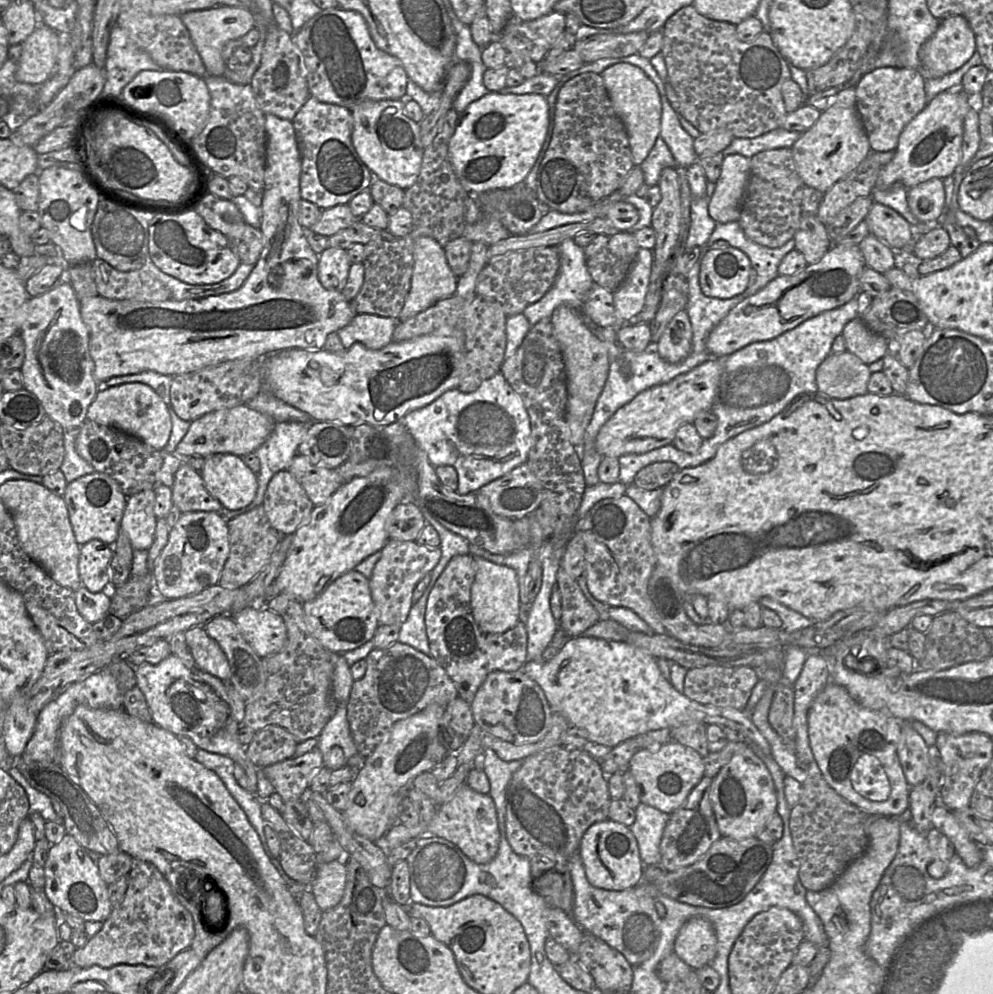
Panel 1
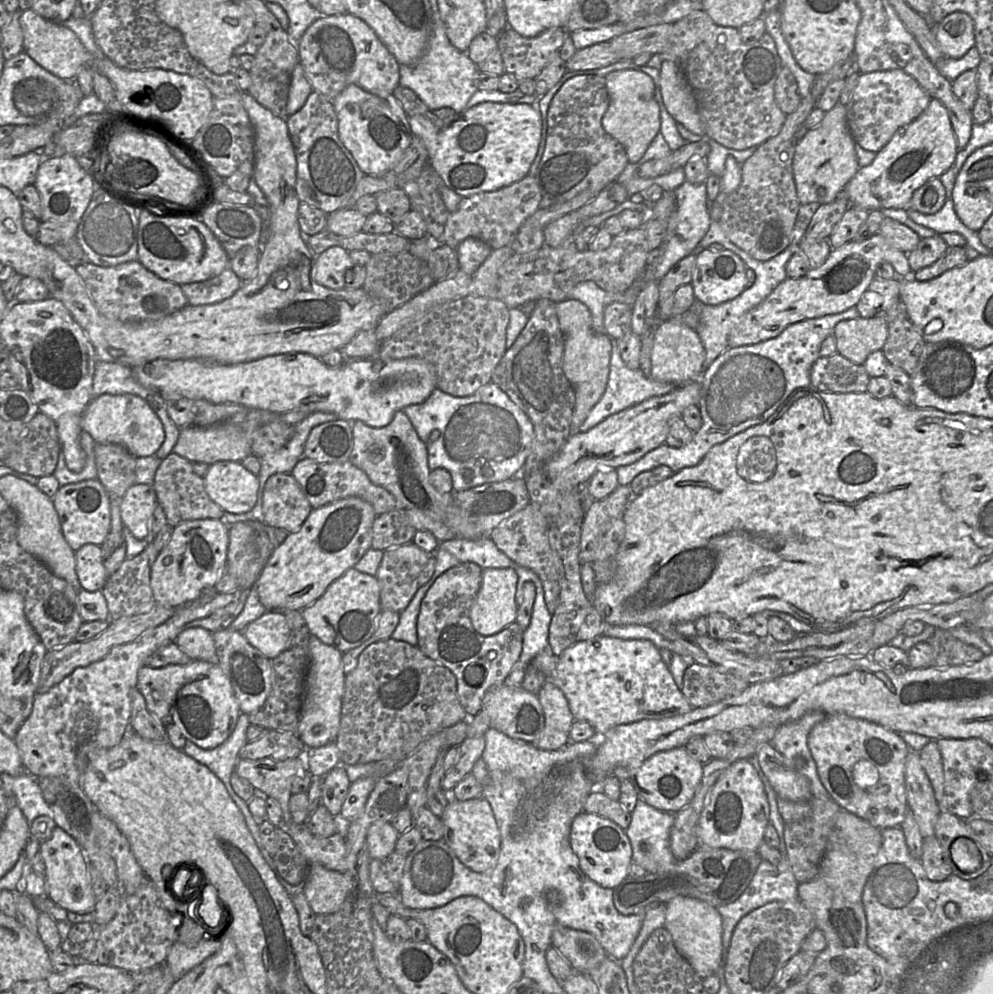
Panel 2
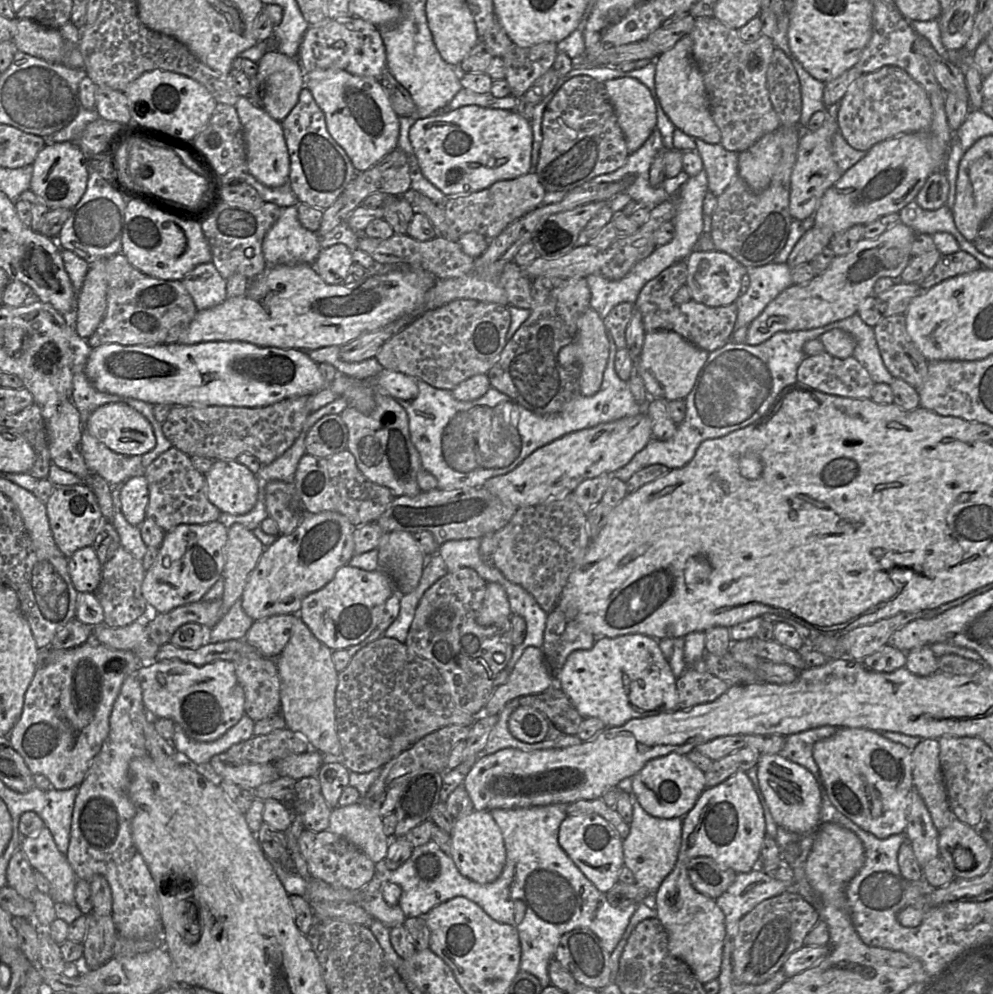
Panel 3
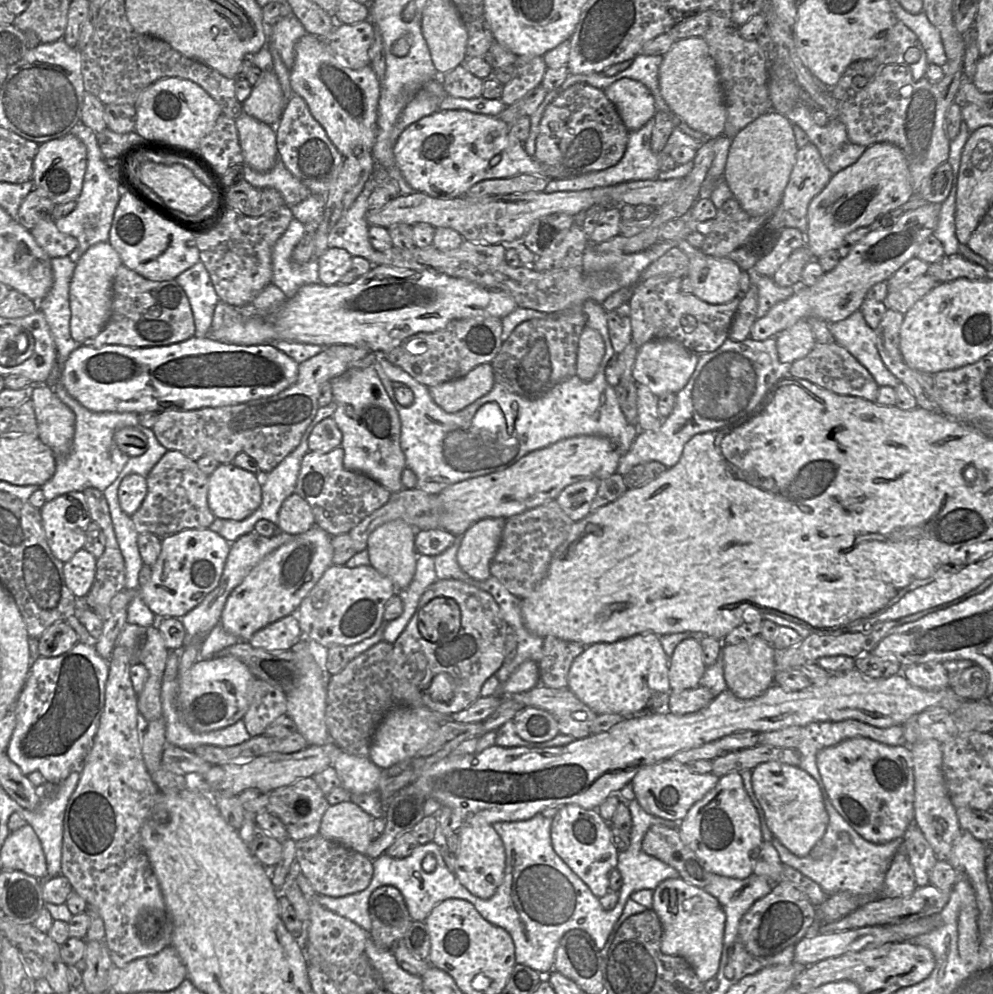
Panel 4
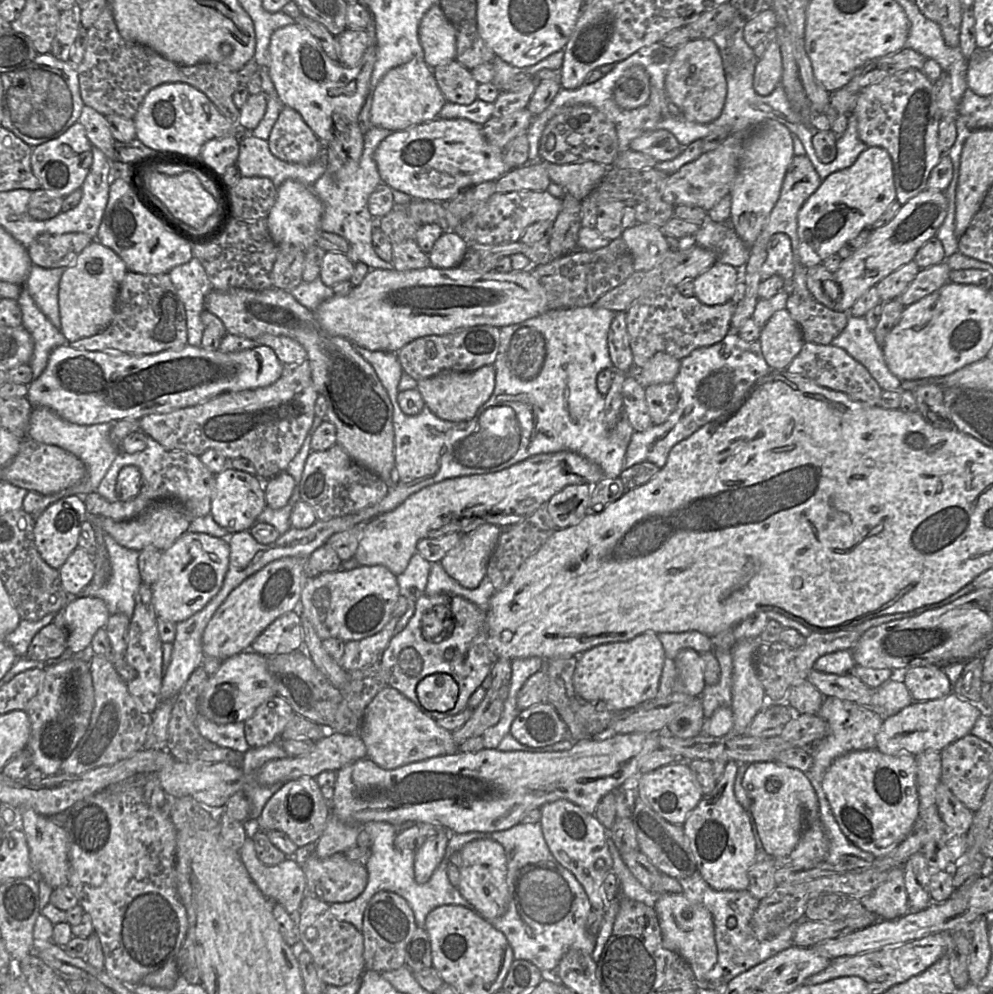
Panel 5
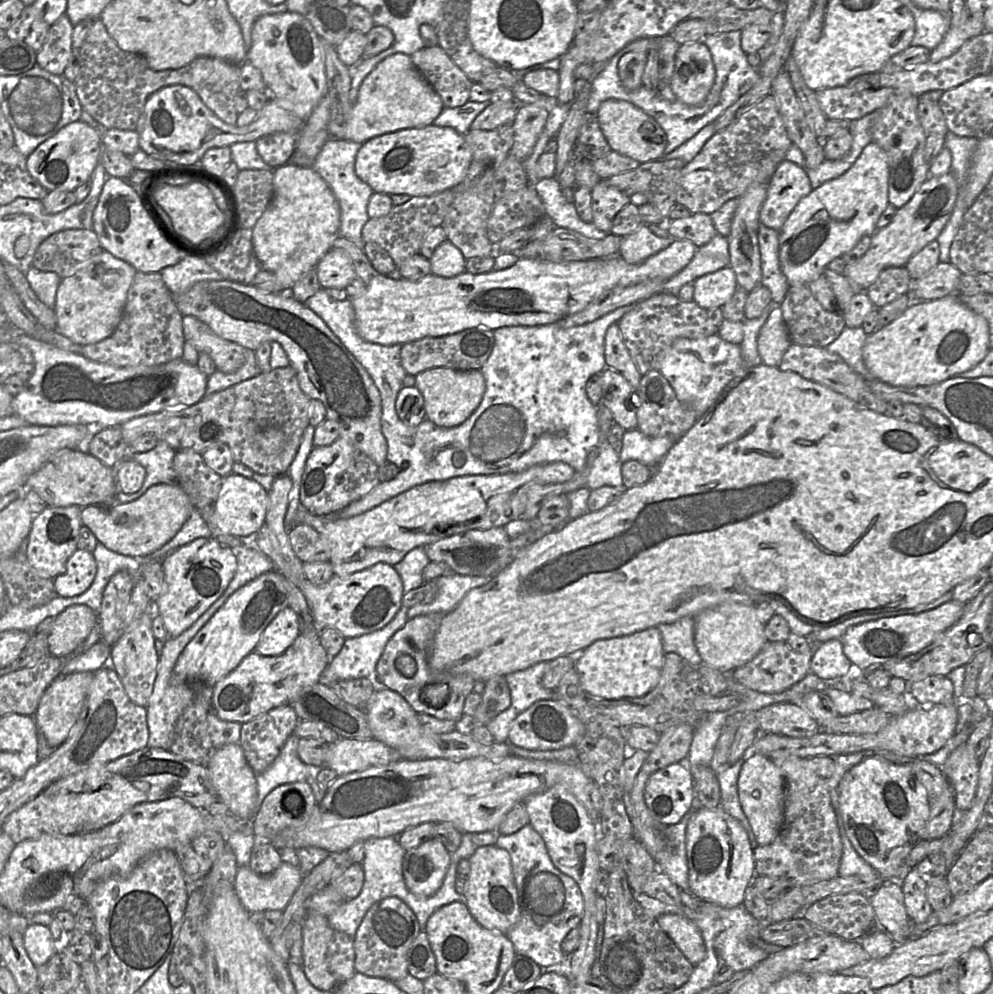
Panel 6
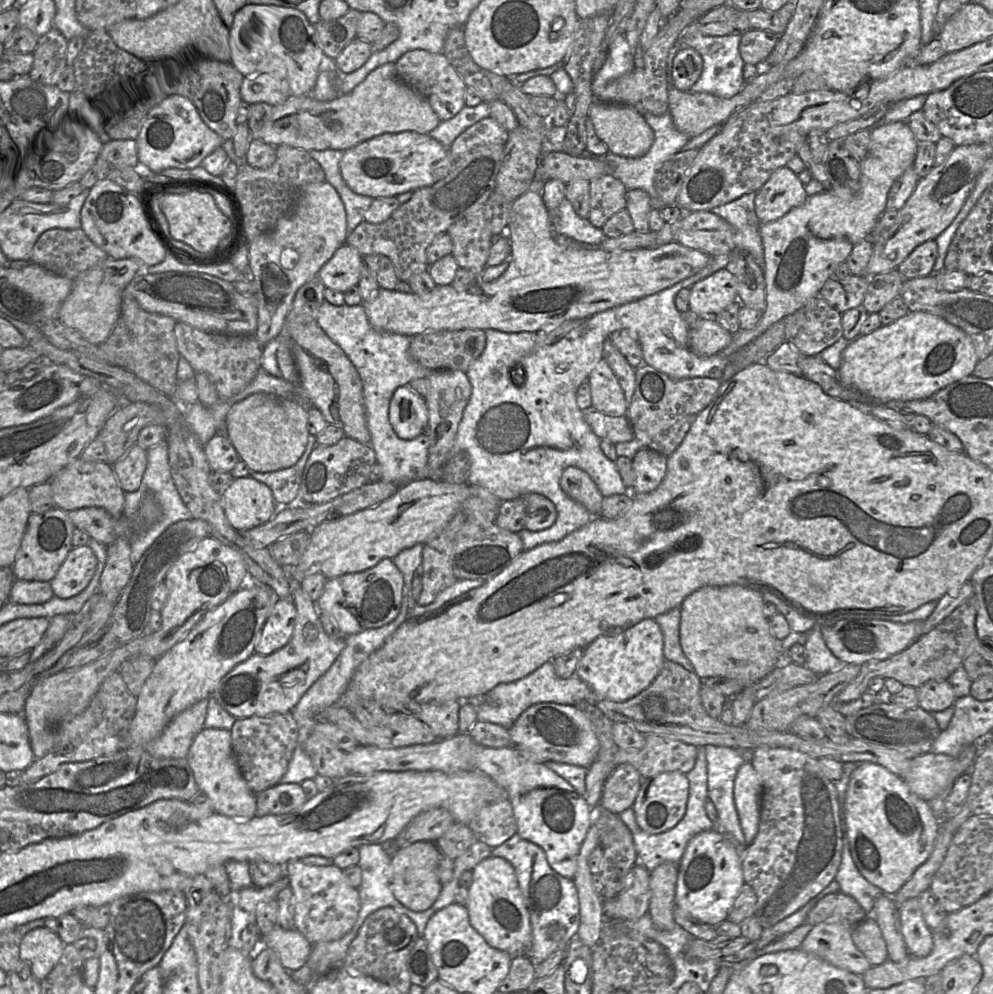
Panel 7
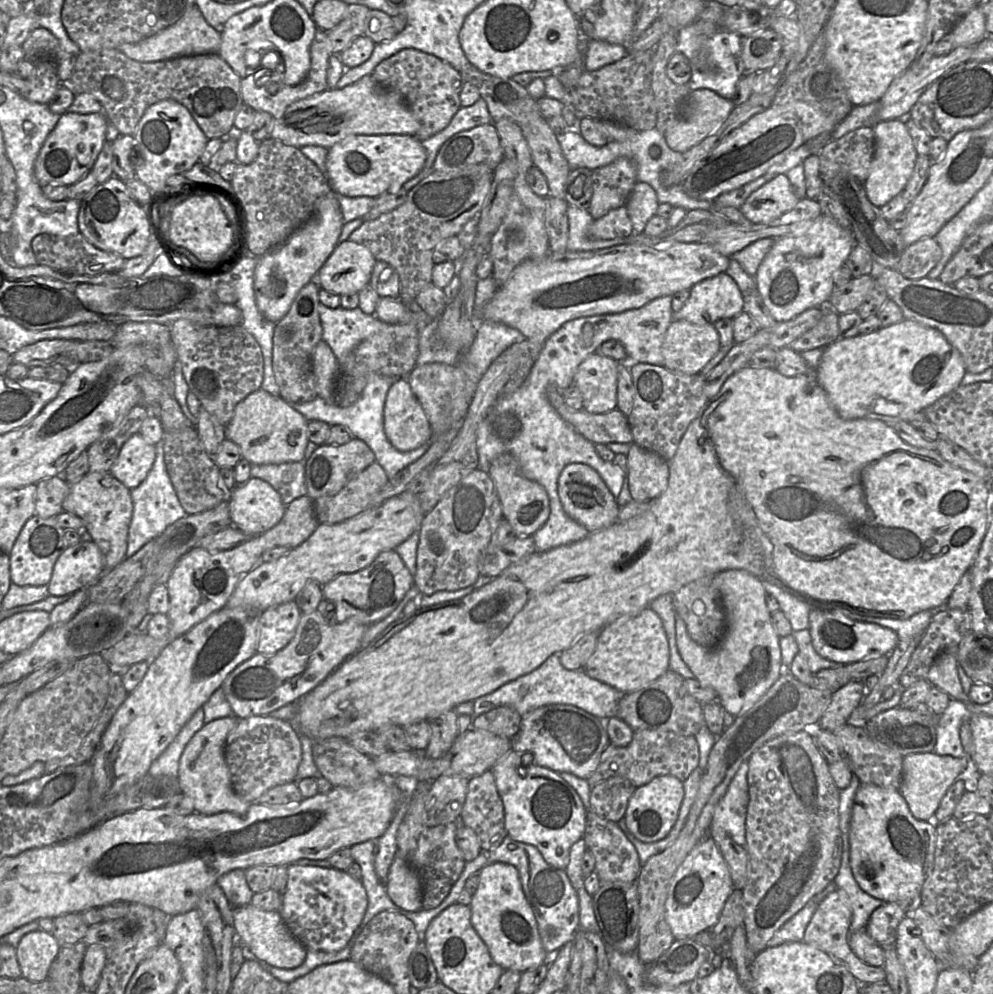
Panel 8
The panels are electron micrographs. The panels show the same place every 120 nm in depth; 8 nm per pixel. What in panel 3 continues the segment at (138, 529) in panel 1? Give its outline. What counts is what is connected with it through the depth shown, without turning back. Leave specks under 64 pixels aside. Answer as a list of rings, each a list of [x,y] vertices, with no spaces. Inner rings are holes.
[[[136,476],[127,480],[120,491],[122,513],[131,525],[139,527],[147,518],[149,490],[146,477]]]

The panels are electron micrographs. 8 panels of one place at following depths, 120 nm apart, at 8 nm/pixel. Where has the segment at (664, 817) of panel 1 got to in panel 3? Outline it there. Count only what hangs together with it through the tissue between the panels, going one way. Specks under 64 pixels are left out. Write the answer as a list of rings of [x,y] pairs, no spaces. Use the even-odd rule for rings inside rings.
[[[637,799],[633,800],[633,816],[630,832],[623,840],[624,866],[634,875],[639,887],[655,894],[664,879],[672,872],[682,843],[683,818],[658,818],[648,814]]]

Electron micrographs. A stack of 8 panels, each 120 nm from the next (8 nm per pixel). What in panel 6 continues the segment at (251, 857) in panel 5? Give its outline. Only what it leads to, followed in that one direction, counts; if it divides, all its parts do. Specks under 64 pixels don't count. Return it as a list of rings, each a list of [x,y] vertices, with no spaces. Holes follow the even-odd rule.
[[[283,861],[278,869],[268,875],[260,875],[249,866],[241,866],[236,874],[234,889],[250,914],[268,910],[283,911],[299,888],[304,875],[299,867]]]

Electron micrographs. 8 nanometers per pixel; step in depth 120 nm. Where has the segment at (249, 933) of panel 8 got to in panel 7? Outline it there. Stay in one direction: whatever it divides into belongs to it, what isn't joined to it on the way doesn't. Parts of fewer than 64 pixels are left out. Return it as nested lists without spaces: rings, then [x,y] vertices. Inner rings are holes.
[[[278,925],[262,935],[261,941],[264,946],[277,953],[282,966],[288,972],[305,965],[313,946],[297,929],[284,929]]]

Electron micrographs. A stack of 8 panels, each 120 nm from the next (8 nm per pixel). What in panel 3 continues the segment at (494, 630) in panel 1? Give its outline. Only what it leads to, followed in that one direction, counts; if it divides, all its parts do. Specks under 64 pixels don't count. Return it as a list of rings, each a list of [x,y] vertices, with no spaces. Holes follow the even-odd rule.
[[[496,582],[487,583],[486,594],[476,621],[481,626],[491,626],[500,619],[512,615],[507,594],[502,585]]]

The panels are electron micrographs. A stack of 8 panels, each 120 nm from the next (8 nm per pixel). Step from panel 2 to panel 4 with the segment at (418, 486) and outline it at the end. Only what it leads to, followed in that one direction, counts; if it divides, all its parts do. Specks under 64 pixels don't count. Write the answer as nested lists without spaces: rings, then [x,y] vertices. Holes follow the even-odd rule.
[[[373,366],[359,369],[351,367],[344,374],[330,379],[333,402],[337,408],[332,418],[342,432],[341,447],[344,450],[344,466],[363,473],[388,489],[391,493],[403,489],[401,474],[406,468],[405,455],[400,446],[401,422],[399,414],[388,396]]]

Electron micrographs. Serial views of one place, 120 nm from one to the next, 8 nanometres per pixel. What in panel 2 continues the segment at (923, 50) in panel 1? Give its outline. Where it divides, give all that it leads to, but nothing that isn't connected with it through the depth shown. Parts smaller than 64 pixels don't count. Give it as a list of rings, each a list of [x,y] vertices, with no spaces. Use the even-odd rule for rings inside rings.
[[[955,11],[933,26],[934,35],[944,57],[959,59],[975,46],[974,21],[965,12]]]

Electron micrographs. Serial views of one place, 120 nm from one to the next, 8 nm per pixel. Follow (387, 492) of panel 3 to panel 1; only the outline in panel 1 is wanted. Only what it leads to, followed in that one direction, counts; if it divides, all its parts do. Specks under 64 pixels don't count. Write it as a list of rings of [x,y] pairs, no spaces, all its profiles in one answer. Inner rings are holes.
[[[297,454],[287,470],[301,484],[314,506],[324,504],[345,482],[335,469],[317,466]]]

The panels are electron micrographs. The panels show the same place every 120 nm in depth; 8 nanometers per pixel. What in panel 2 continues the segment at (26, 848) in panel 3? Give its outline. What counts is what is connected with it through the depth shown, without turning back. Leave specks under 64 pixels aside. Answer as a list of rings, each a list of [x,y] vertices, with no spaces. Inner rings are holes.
[[[56,826],[50,839],[40,843],[39,853],[46,869],[46,896],[68,912],[92,913],[96,898],[88,880],[88,860],[76,840]]]

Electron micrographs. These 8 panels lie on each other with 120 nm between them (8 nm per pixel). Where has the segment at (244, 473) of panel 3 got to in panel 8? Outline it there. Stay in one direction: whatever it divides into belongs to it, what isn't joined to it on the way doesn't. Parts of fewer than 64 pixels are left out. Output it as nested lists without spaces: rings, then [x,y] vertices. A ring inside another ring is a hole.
[[[251,477],[228,492],[232,526],[247,536],[271,530],[285,513],[280,494],[264,480]]]

